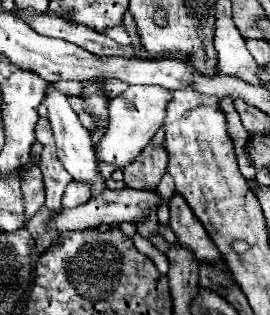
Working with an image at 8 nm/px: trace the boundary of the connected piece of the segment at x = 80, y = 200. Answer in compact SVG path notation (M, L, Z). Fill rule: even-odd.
M72 180L66 186L64 198L62 198L62 208L76 208L80 204L86 204L90 198L92 198L92 194L88 194L88 186L84 186L84 182Z

